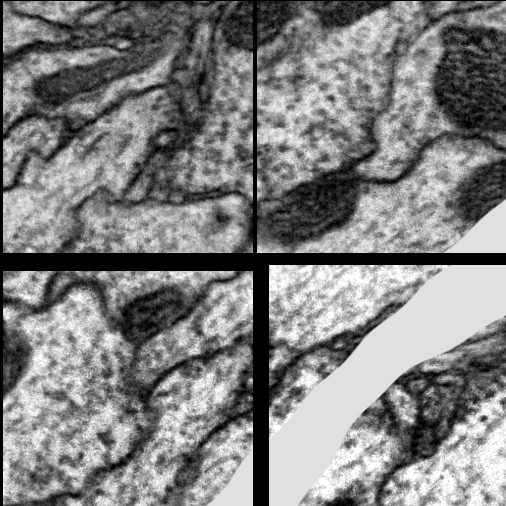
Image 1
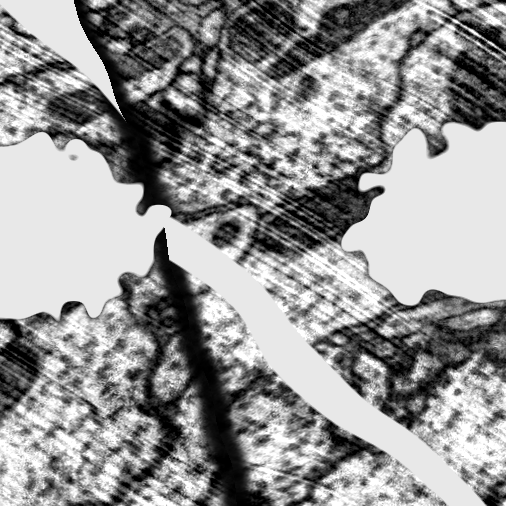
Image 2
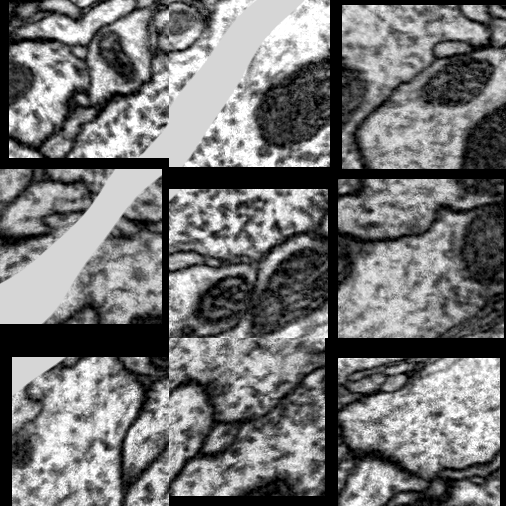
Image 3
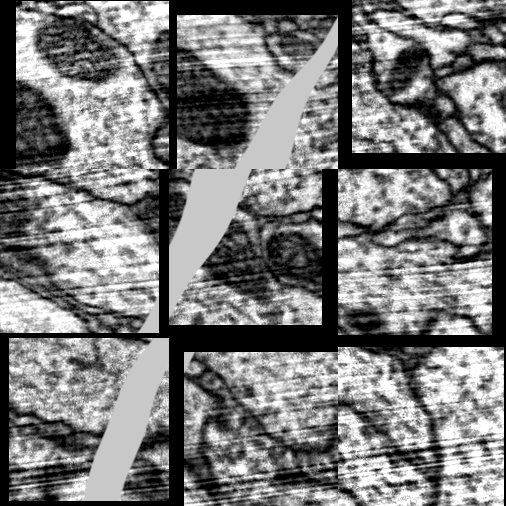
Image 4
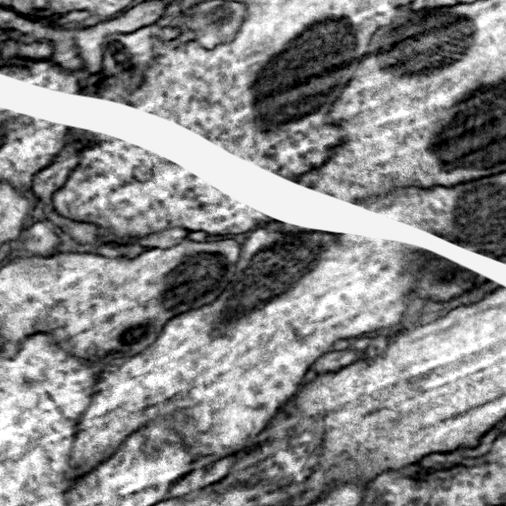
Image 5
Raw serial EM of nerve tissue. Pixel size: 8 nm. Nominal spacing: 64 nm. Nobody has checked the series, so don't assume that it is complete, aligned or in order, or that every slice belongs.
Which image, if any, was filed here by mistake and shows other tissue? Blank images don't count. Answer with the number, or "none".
none

